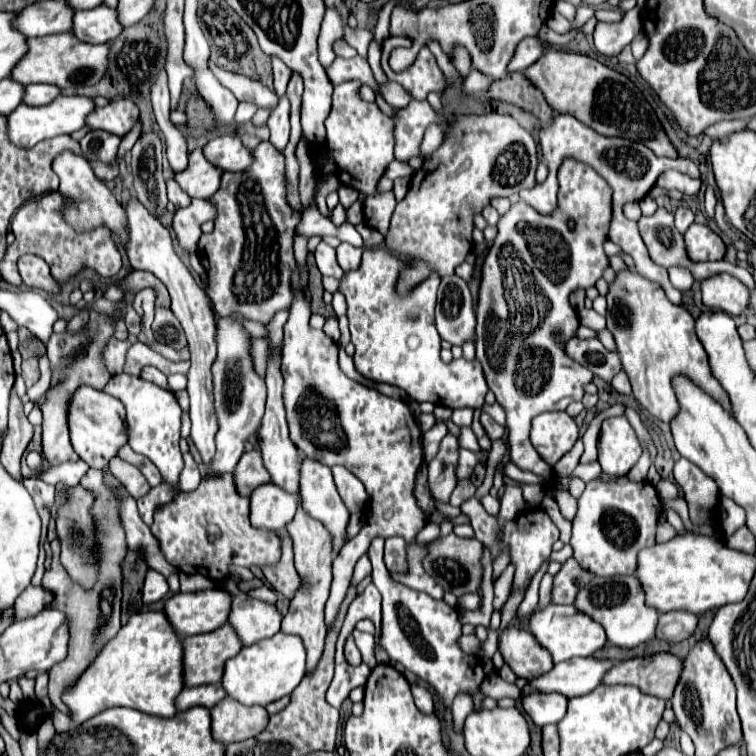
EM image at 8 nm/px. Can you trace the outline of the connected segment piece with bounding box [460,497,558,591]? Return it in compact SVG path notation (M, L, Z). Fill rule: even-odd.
M468 499L462 503L462 513L470 517L470 525L476 533L476 539L482 541L490 553L492 553L492 561L498 559L498 555L508 549L510 553L510 563L516 567L514 571L514 581L512 581L512 591L526 591L532 577L540 571L542 563L550 557L552 553L552 545L554 541L558 541L558 527L552 523L552 519L542 511L542 509L528 509L524 511L518 519L514 521L506 521L504 525L498 525L498 517L488 515L482 507L482 503L478 499Z

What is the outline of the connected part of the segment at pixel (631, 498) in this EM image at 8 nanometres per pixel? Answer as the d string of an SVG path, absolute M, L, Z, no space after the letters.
M628 477L618 481L590 481L578 499L578 511L572 521L574 557L588 571L612 577L634 575L638 567L638 551L656 545L656 523L662 503L650 483L632 483Z

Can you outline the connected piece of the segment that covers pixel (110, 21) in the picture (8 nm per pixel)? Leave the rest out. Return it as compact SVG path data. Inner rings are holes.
M108 5L90 11L76 11L74 15L74 33L86 43L110 43L122 33L122 29L118 11Z

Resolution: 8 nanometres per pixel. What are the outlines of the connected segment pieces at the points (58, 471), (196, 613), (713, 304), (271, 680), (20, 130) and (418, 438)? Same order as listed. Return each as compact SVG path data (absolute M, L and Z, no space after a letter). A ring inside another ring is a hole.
M70 461L68 465L60 465L56 469L42 471L40 479L46 483L52 483L52 485L66 483L70 487L76 487L86 471L88 471L88 465L84 465L84 461Z
M220 587L176 593L166 601L166 615L182 637L210 633L228 621L232 607L232 595Z
M716 275L702 283L702 301L712 311L724 311L736 317L748 309L750 289L730 275Z
M276 633L270 639L262 639L250 647L244 647L236 657L226 661L222 687L226 693L242 705L262 705L292 695L298 683L306 675L306 647L298 635Z
M60 95L54 99L54 103L42 105L42 107L30 107L26 103L20 103L14 113L8 115L8 131L10 131L10 141L16 143L18 147L34 147L42 139L50 139L56 135L72 135L74 131L80 131L86 127L86 119L90 113L96 111L96 105L90 97L82 95Z
M292 281L292 305L290 305L290 317L284 325L284 341L282 341L282 375L284 375L284 407L286 407L286 419L290 427L290 439L292 443L314 461L320 461L326 467L344 465L350 469L366 487L370 495L370 515L366 525L360 529L360 533L342 547L338 557L334 559L334 579L332 579L332 591L330 599L326 603L326 623L330 627L330 619L338 613L338 603L342 603L348 585L352 581L352 571L356 561L368 551L370 541L376 535L394 537L400 535L406 539L406 543L412 543L416 533L426 525L424 513L416 505L414 497L414 483L416 473L422 463L422 433L408 409L408 405L400 399L386 397L378 393L372 387L366 387L362 383L356 383L348 379L340 367L338 367L338 345L326 337L322 331L316 331L308 325L310 321L310 299L300 287L298 281Z

